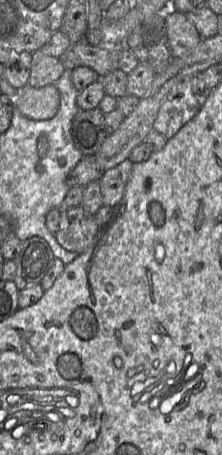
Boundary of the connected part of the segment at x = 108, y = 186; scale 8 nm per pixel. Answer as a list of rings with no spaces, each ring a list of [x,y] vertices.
[[[127,158],[103,173],[99,181],[103,205],[114,208],[122,200],[132,165],[133,163]]]

